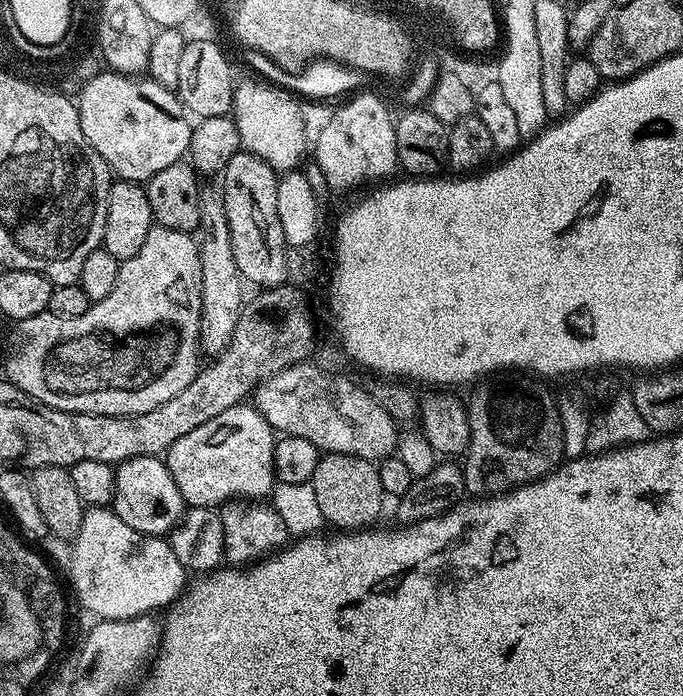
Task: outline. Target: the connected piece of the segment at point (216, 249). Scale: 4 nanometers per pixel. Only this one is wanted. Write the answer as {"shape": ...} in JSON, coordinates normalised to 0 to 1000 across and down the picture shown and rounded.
{"shape":[[[294,269],[293,325],[293,381],[296,382],[296,445],[293,447],[293,504],[300,513],[322,511],[343,486],[343,471],[357,447],[360,404],[351,395],[348,376],[343,371],[343,353],[337,348],[337,325],[331,310],[328,279],[321,269]]]}

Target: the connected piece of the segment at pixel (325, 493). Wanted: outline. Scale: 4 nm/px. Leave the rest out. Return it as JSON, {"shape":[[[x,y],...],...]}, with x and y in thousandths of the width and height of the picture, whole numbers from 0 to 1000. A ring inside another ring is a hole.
{"shape":[[[488,649],[470,654],[469,662],[466,664],[466,671],[461,672],[460,681],[457,682],[455,691],[460,698],[460,711],[466,716],[466,727],[471,733],[471,744],[474,746],[476,754],[485,756],[488,753],[488,760],[492,761],[539,761],[546,757],[545,753],[556,741],[556,734],[562,730],[562,723],[565,723],[565,714],[562,705],[559,704],[559,687],[556,685],[556,674],[543,661],[531,661],[530,658],[518,658],[512,652],[489,652]]]}

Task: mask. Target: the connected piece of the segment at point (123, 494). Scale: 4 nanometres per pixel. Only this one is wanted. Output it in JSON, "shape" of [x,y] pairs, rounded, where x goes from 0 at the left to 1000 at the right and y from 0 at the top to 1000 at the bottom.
{"shape":[[[204,655],[168,668],[170,693],[163,731],[196,761],[215,770],[240,770],[262,753],[272,726],[245,665],[231,655]]]}

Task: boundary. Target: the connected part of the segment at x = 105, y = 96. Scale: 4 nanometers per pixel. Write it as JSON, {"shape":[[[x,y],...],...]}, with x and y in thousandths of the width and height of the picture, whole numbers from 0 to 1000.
{"shape":[[[163,101],[132,112],[124,121],[124,132],[120,134],[123,147],[117,174],[120,193],[126,193],[126,204],[138,210],[142,221],[158,234],[158,240],[174,257],[214,261],[221,253],[231,250],[231,244],[243,244],[243,239],[255,239],[255,233],[275,224],[284,178],[272,165],[266,147],[253,128],[231,124],[231,118],[221,112],[205,114]]]}

